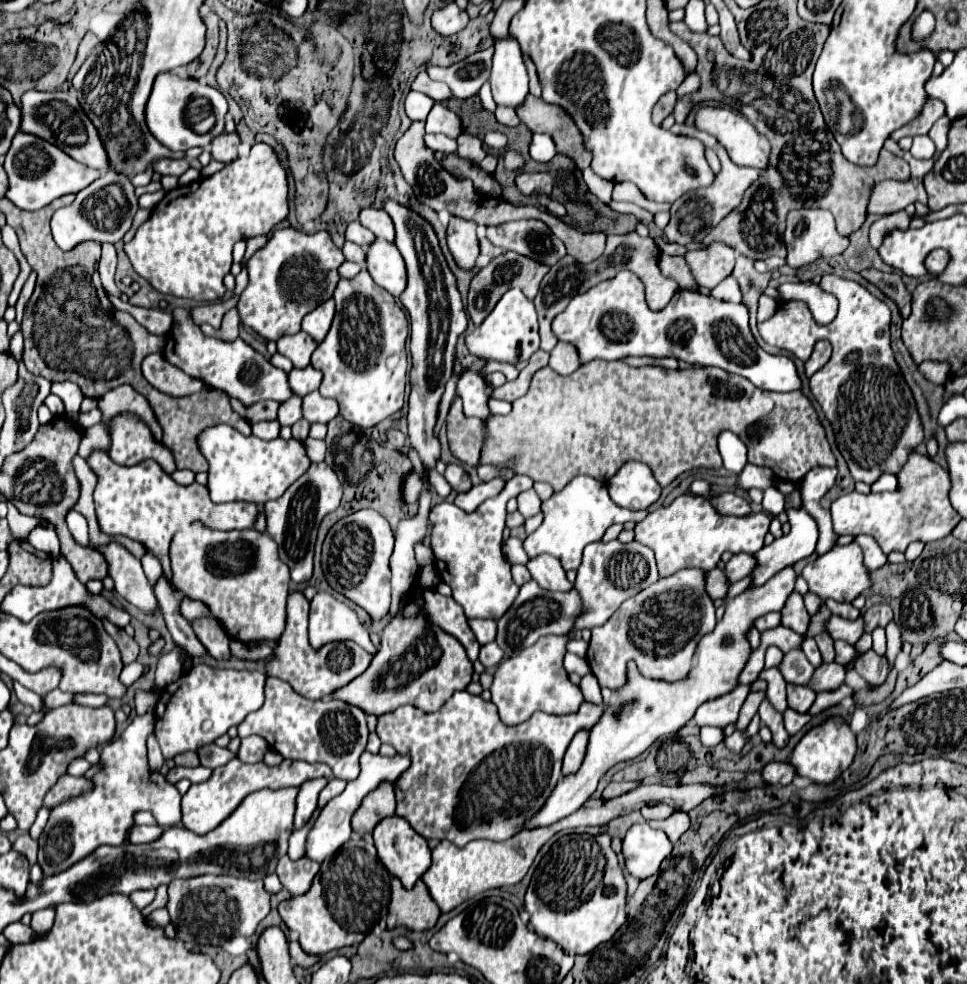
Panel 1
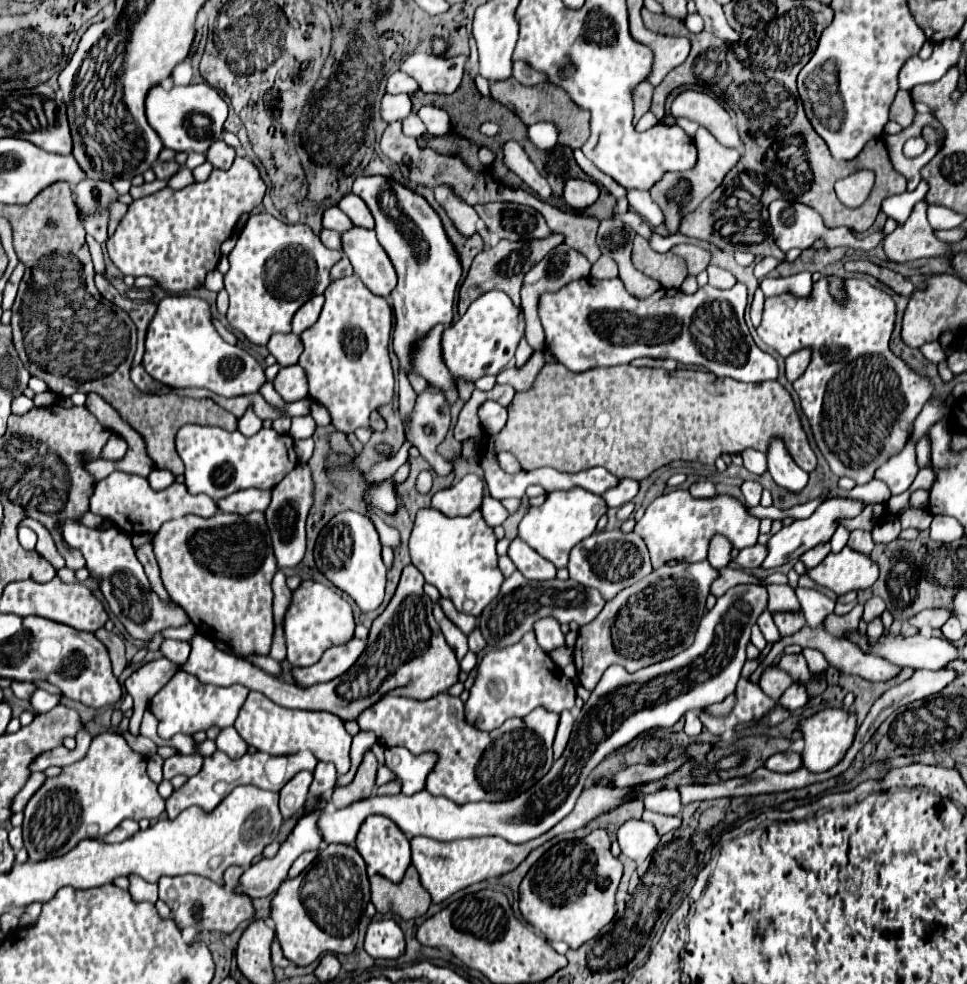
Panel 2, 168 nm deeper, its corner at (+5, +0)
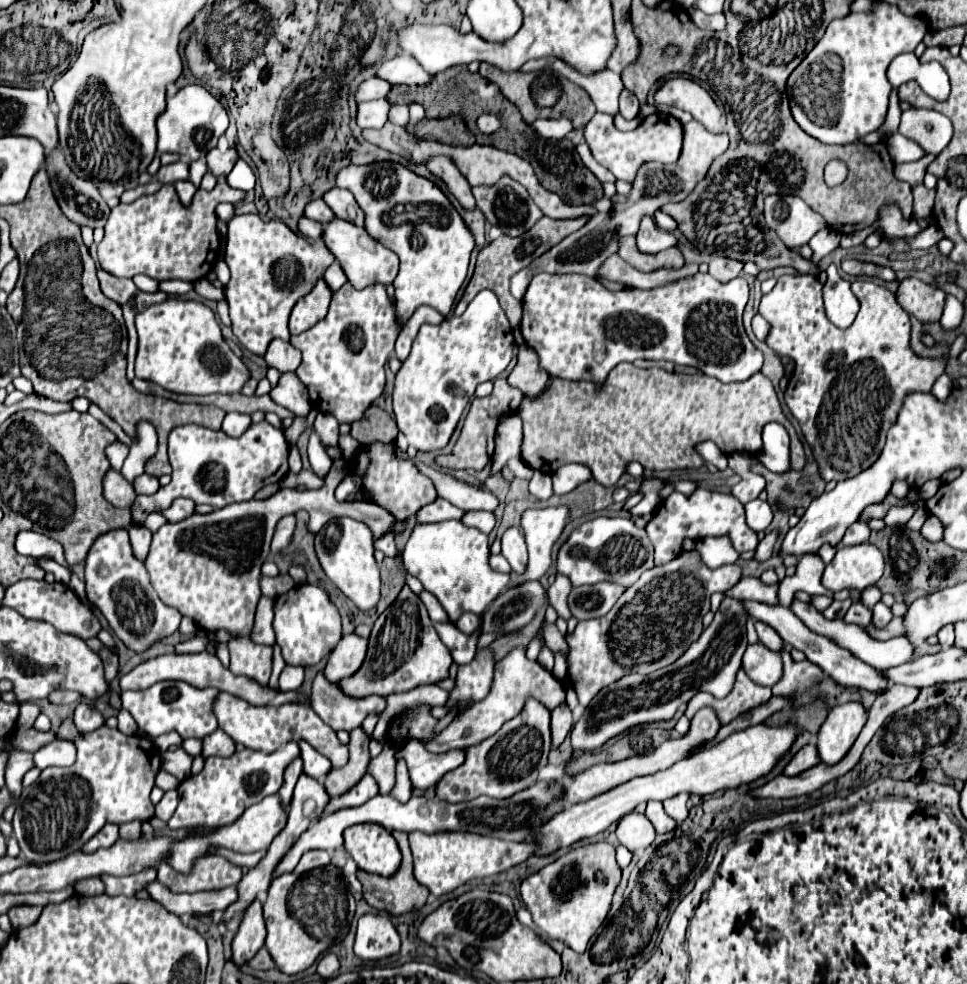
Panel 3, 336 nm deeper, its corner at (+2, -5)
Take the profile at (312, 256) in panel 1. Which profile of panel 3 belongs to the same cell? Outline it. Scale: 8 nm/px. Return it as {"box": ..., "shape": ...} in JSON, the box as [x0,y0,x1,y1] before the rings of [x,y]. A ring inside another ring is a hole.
{"box":[224,214,336,356],"shape":[[[242,214],[230,220],[228,224],[228,246],[226,246],[226,256],[224,256],[232,278],[224,286],[226,300],[230,304],[230,318],[232,318],[232,332],[234,336],[254,354],[264,356],[268,344],[274,338],[290,340],[290,330],[288,330],[288,318],[294,308],[294,304],[304,298],[306,294],[312,292],[316,286],[318,278],[324,276],[326,268],[336,260],[334,254],[326,248],[322,240],[318,242],[308,242],[304,236],[292,232],[284,222],[280,220],[270,220],[264,222],[258,214]]]}

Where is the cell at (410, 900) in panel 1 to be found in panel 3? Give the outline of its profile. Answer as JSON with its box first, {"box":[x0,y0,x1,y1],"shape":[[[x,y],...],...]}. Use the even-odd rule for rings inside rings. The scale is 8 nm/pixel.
{"box":[358,832,430,916],"shape":[[[394,832],[394,838],[402,850],[402,866],[400,866],[398,874],[394,874],[394,878],[382,878],[378,874],[368,874],[364,870],[358,870],[358,878],[364,886],[364,898],[372,908],[376,908],[380,912],[388,912],[392,916],[400,916],[400,914],[406,914],[412,910],[420,910],[426,904],[430,892],[426,890],[426,886],[418,884],[414,874],[412,874],[412,854],[410,854],[410,846],[408,846],[408,834]]]}

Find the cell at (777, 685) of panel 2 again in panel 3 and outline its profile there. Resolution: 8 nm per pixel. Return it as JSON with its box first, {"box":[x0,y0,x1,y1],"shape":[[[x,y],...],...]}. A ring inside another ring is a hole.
{"box":[742,644,783,688],"shape":[[[762,644],[748,646],[742,668],[758,686],[772,688],[782,680],[783,664],[780,655],[766,650]]]}

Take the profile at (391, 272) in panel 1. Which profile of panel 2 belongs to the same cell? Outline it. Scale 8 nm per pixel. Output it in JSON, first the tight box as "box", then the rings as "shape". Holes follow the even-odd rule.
{"box":[341,227,397,297],"shape":[[[353,227],[347,233],[341,233],[341,247],[363,285],[367,285],[371,293],[389,297],[397,285],[397,273],[385,249],[379,245],[375,231]]]}

